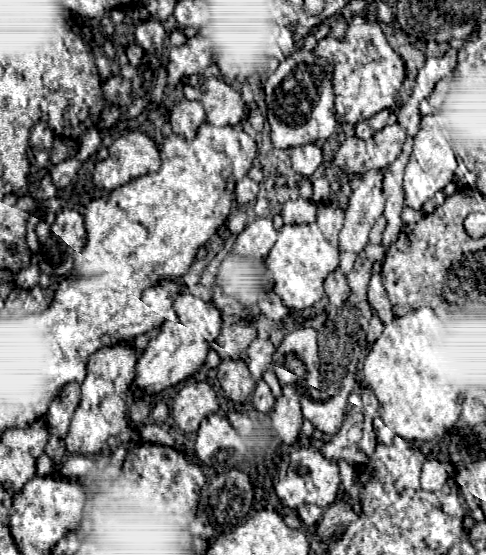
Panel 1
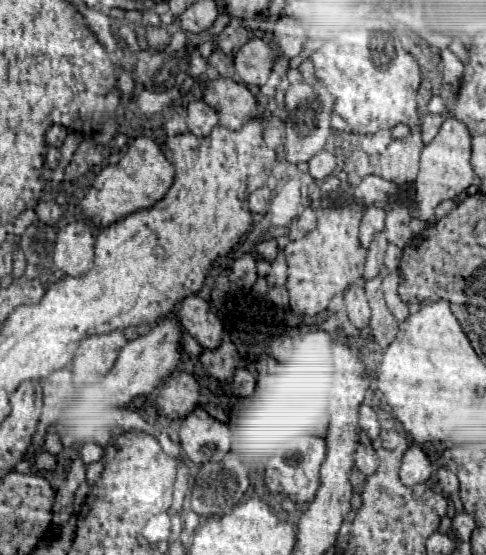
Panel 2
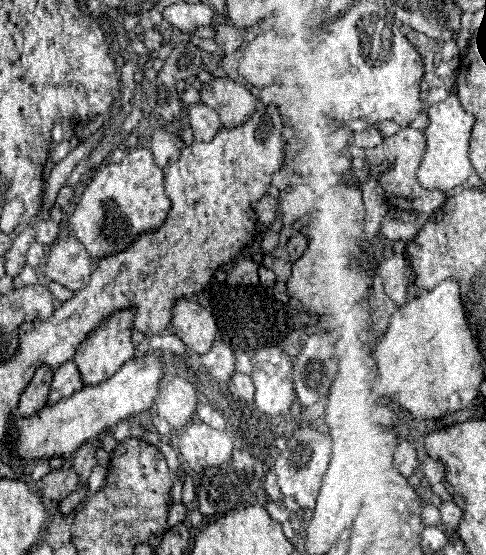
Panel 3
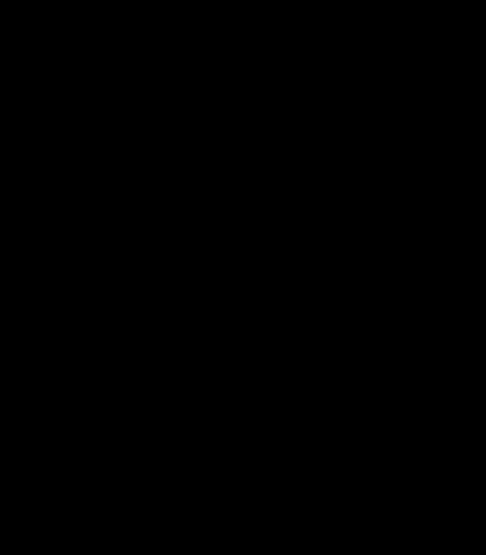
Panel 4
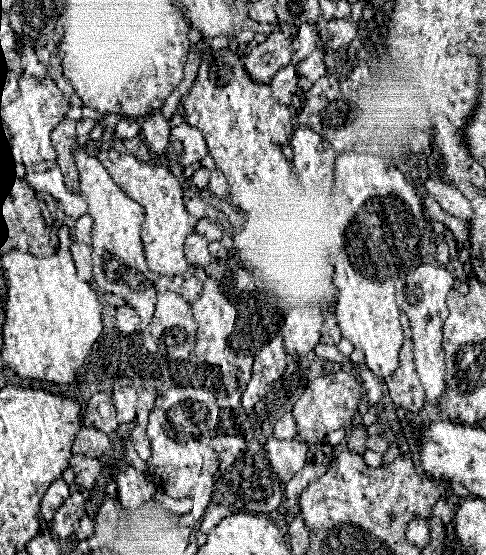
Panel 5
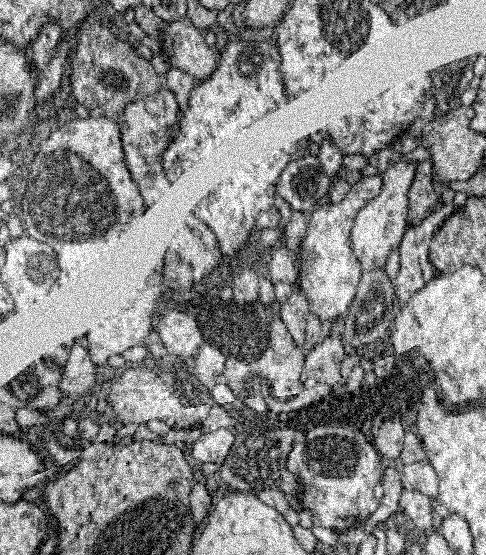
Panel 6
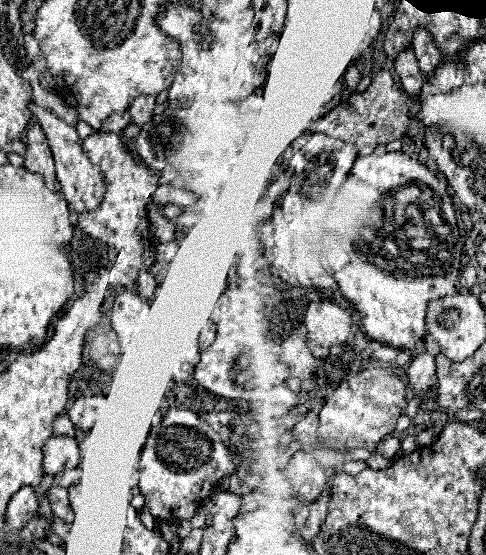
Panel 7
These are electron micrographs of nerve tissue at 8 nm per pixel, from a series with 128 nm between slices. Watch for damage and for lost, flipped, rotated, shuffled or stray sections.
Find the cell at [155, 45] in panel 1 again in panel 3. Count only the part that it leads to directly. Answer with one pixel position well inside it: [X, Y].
[153, 39]

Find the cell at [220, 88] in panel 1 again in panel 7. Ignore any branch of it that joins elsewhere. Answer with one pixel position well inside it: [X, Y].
[251, 68]

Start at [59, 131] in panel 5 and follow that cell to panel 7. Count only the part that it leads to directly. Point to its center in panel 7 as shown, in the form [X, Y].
[38, 160]

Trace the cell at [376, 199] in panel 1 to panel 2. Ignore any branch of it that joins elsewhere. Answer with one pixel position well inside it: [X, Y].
[374, 221]

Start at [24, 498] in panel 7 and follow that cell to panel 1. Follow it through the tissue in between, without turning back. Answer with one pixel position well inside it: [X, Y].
[479, 537]

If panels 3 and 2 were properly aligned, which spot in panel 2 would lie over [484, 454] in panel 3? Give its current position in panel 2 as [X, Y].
[485, 462]

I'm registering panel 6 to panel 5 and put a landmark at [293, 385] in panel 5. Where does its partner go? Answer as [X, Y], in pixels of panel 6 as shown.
[191, 391]

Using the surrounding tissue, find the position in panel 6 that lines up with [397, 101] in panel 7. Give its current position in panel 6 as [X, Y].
[80, 56]

